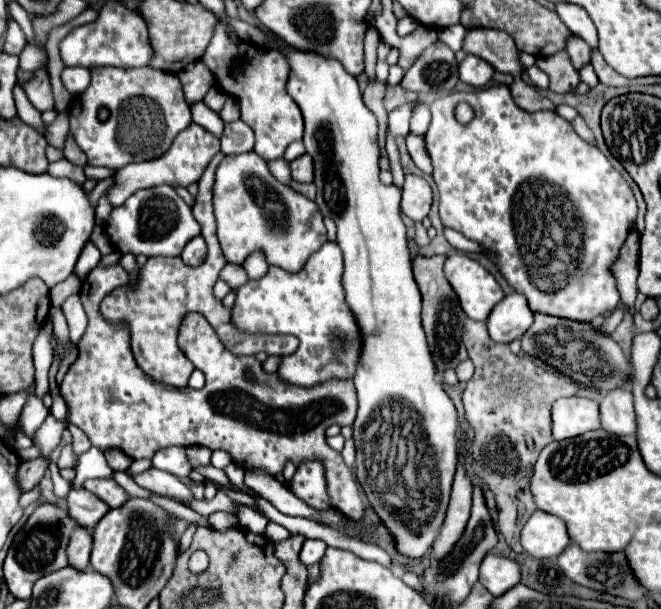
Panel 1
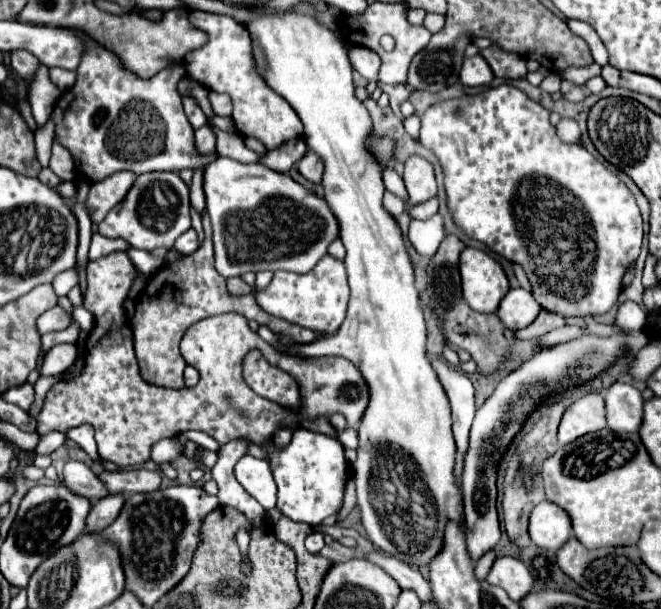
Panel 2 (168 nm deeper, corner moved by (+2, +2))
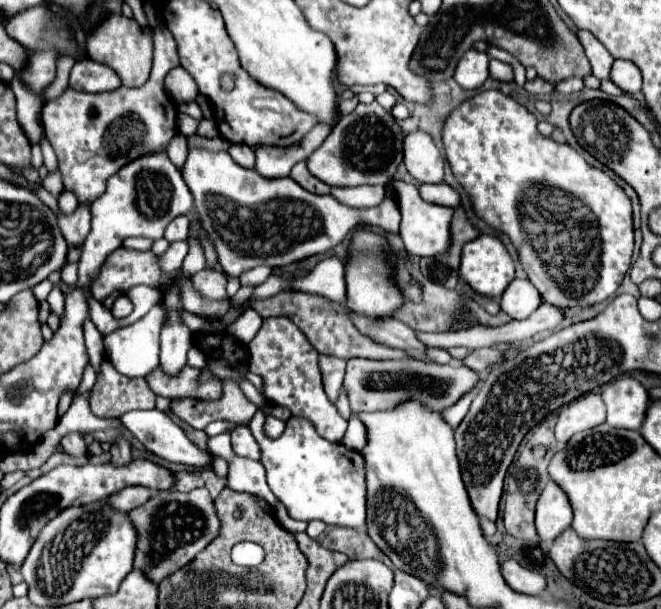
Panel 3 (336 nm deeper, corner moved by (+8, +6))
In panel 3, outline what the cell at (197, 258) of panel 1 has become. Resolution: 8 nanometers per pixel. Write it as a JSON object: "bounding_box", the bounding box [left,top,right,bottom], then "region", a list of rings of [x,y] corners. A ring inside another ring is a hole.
{"bounding_box":[165,216,189,242],"region":[[[177,216],[165,230],[165,238],[169,242],[187,240],[187,234],[189,234],[189,218],[187,216]]]}

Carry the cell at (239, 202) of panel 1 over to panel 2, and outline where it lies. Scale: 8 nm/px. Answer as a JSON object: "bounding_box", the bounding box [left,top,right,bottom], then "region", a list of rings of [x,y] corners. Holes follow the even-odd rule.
{"bounding_box":[203,156,339,278],"region":[[[219,156],[215,162],[205,166],[203,188],[207,198],[207,212],[213,224],[215,268],[223,278],[233,278],[245,272],[259,272],[259,270],[271,270],[271,272],[287,270],[295,274],[305,274],[319,262],[321,256],[327,254],[331,240],[339,236],[337,222],[323,198],[313,196],[289,174],[275,172],[259,162],[243,164],[233,158]]]}

